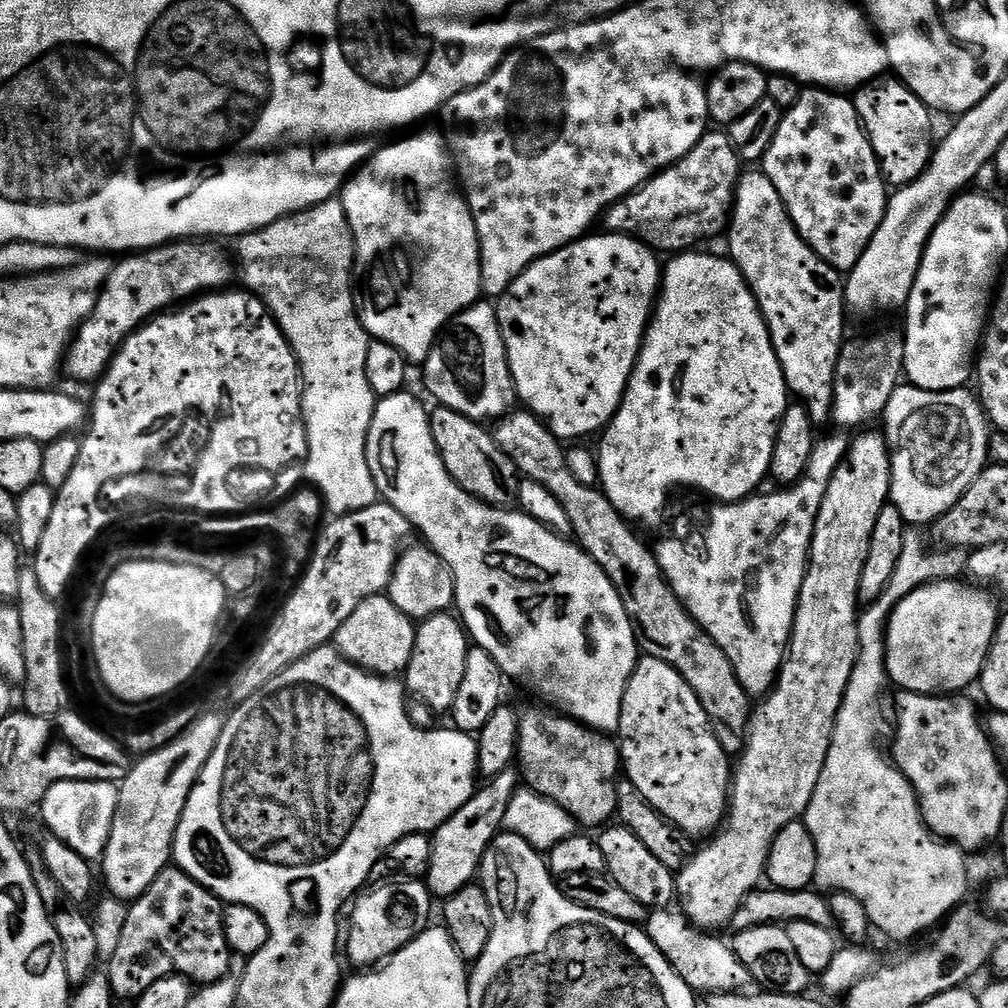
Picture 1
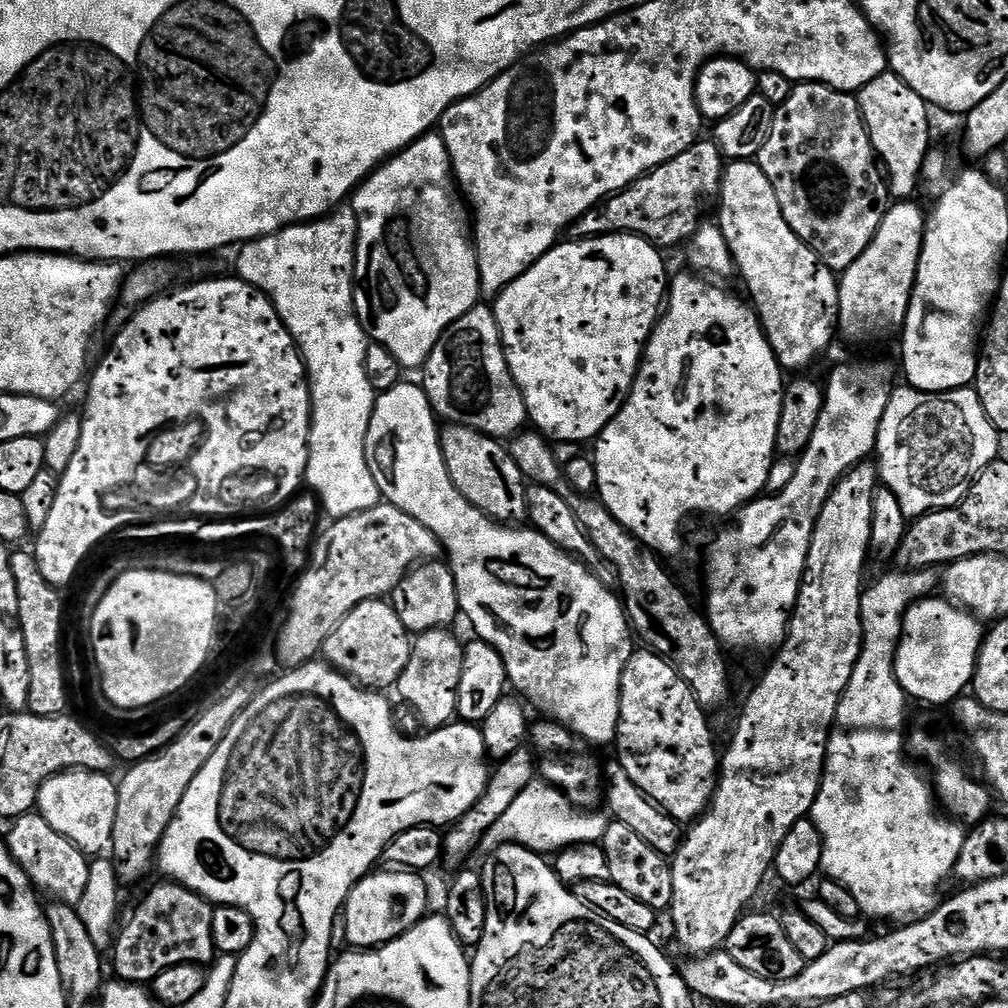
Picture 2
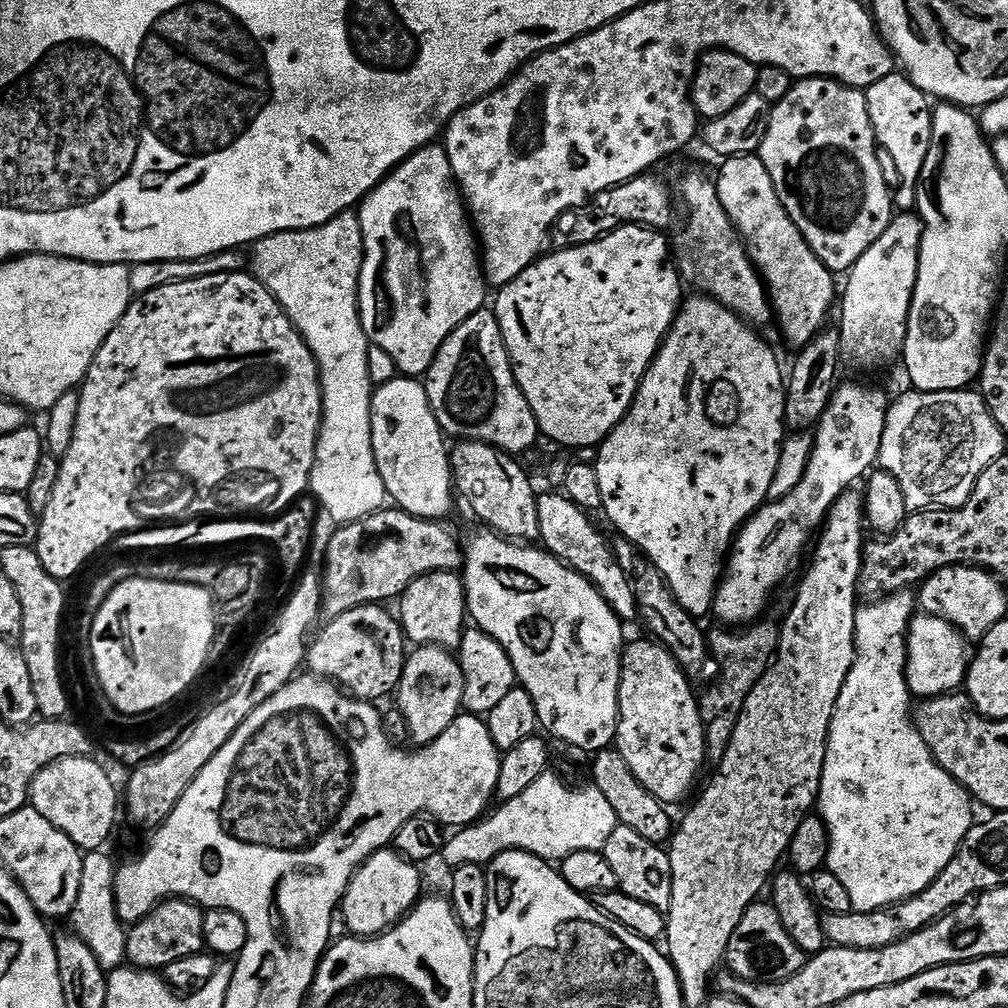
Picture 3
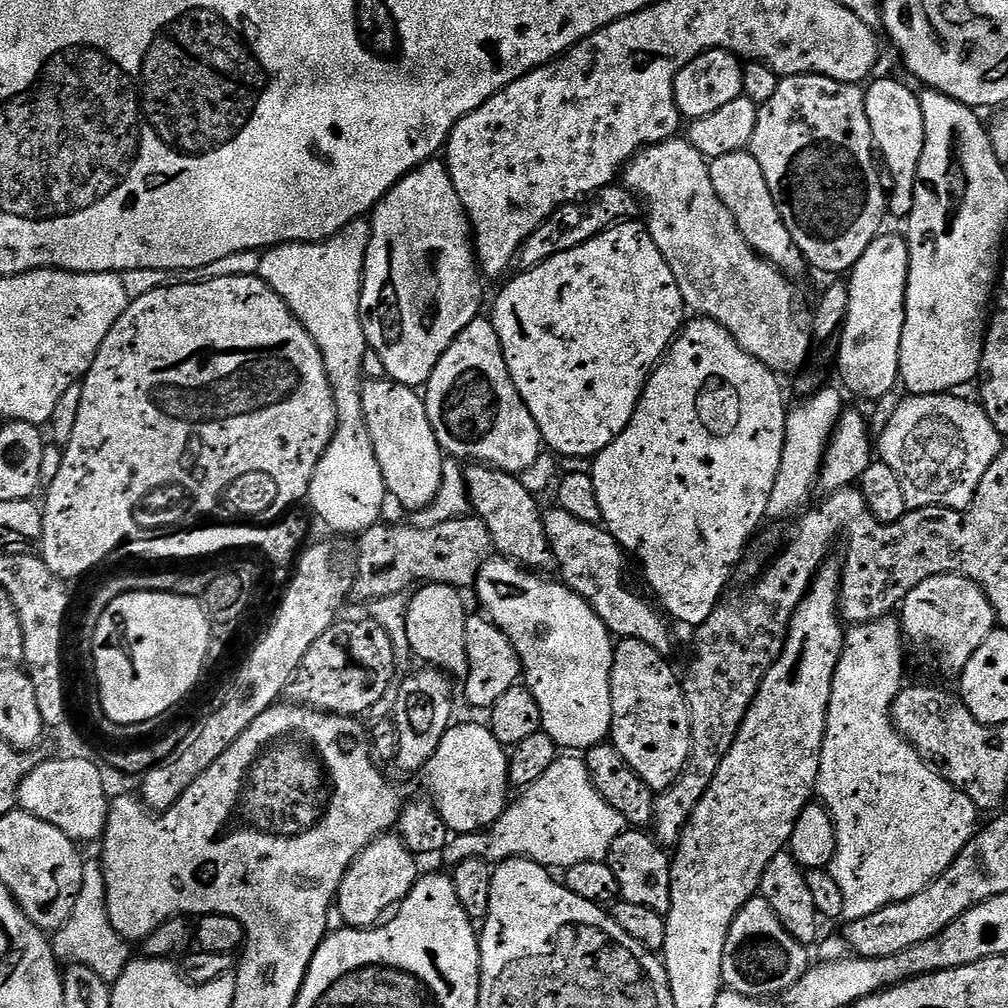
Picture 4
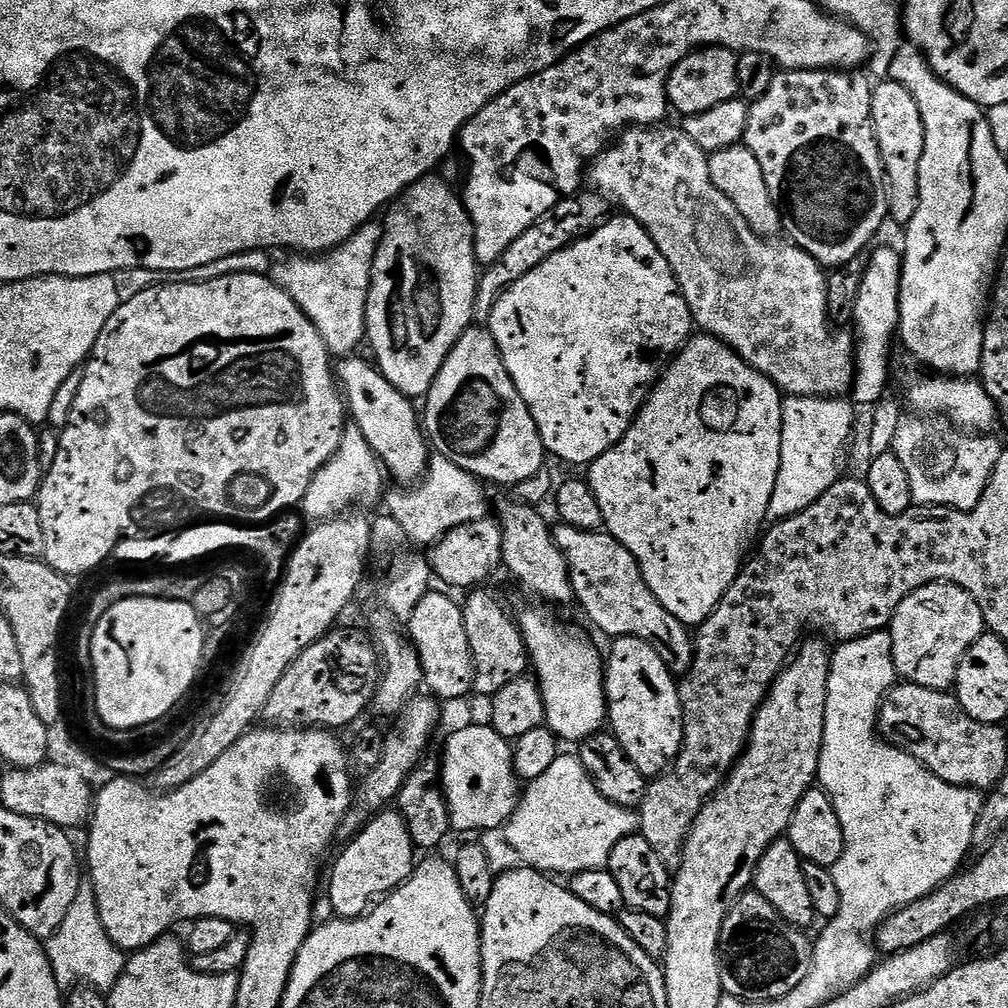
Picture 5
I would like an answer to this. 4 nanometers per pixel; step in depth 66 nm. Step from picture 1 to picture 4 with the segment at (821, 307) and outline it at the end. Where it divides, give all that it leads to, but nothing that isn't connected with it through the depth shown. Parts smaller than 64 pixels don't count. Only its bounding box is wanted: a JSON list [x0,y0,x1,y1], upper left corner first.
[708,151,806,274]

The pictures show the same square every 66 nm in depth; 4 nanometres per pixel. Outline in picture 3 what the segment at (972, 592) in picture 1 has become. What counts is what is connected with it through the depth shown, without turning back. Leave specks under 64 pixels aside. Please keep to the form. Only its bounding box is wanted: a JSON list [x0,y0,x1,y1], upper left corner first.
[904,616,970,697]

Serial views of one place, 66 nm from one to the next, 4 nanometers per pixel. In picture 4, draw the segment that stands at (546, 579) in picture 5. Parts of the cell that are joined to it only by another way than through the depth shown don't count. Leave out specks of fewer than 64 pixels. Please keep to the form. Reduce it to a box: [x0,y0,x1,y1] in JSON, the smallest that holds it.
[463,462,554,570]

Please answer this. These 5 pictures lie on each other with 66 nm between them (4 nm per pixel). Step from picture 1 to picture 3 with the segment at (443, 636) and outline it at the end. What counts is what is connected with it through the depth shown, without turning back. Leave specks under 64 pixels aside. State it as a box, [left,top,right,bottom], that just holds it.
[394,646,464,746]

